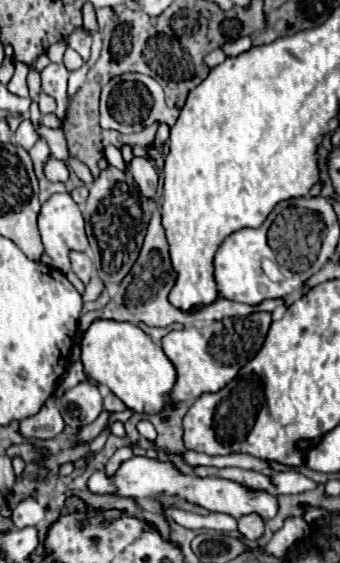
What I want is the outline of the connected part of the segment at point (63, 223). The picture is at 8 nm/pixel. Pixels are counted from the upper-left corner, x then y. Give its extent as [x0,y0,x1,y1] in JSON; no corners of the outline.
[38,193,88,263]

